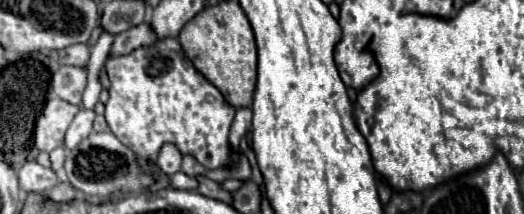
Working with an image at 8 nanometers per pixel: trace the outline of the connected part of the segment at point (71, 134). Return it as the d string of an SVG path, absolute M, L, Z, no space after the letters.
M79 109L75 119L71 121L67 135L65 135L65 145L67 149L75 149L91 131L93 131L93 121L95 121L95 111L93 109Z

